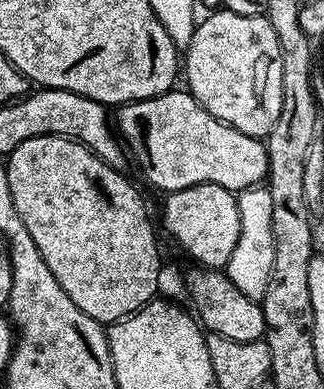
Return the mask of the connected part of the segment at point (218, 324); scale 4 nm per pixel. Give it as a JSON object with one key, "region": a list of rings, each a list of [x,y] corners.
{"region":[[[194,265],[185,274],[185,290],[193,301],[192,309],[200,325],[208,333],[218,333],[235,341],[259,341],[265,336],[265,317],[260,305],[249,298],[229,279],[228,274],[217,268]]]}

